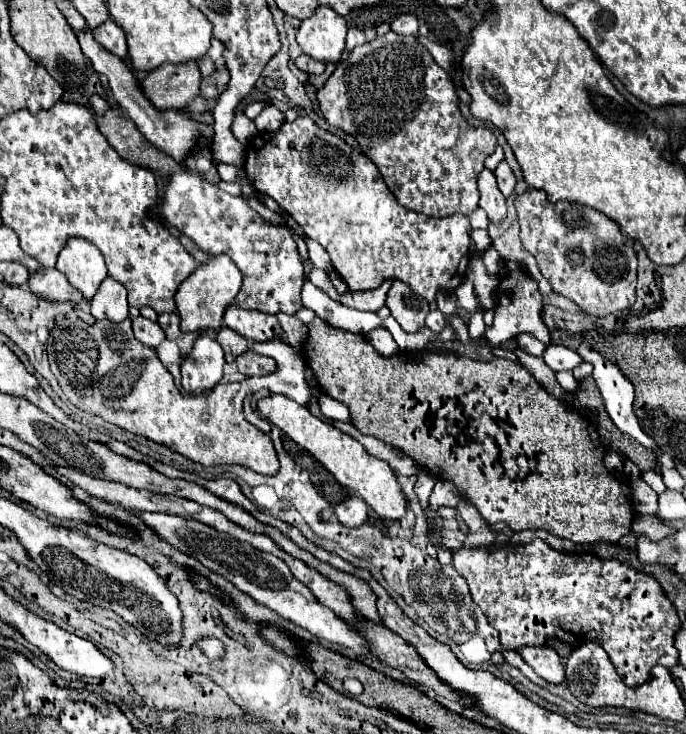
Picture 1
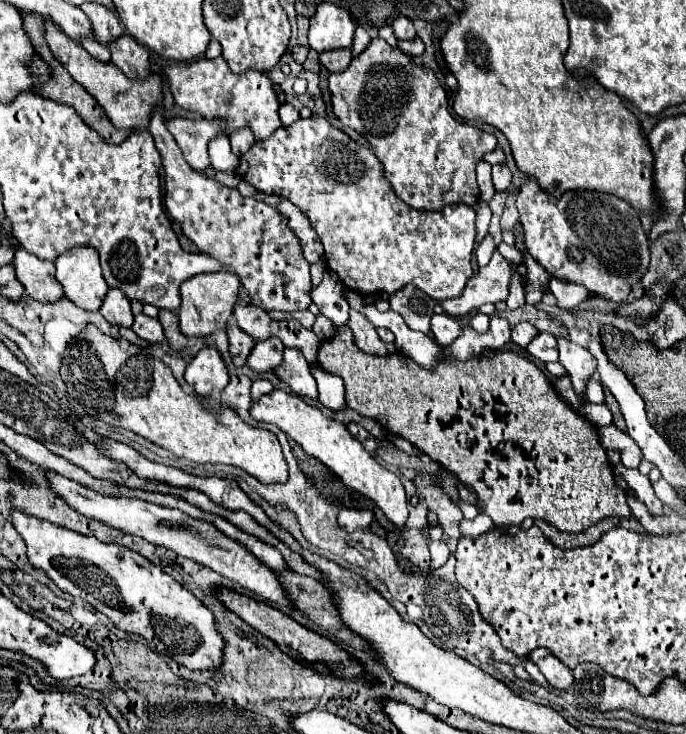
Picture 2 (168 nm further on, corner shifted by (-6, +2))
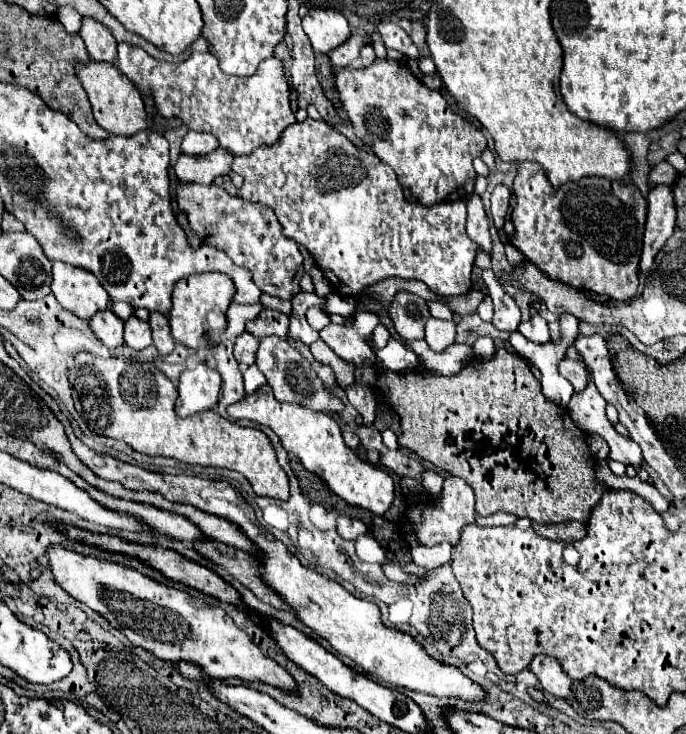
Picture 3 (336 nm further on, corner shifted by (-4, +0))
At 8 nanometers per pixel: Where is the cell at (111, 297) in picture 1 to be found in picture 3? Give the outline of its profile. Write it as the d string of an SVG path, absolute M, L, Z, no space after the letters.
M111 308L101 310L91 318L91 328L95 336L107 348L117 348L123 344L123 326L125 326L125 320L121 320Z

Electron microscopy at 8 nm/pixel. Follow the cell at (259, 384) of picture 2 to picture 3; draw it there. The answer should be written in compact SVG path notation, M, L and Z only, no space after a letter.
M255 364L249 368L243 368L243 378L245 378L245 394L251 394L267 384L265 376L259 372L259 368Z

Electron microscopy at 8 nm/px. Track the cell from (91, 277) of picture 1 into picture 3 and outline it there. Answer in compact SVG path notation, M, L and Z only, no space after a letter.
M53 262L51 290L61 306L83 320L89 320L95 312L105 310L109 304L109 294L95 274L65 262Z

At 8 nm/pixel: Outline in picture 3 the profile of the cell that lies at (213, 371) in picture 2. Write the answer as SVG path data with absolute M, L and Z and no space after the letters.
M199 362L193 370L185 370L179 378L179 398L175 412L179 416L191 416L209 410L217 404L221 392L221 376L215 368Z

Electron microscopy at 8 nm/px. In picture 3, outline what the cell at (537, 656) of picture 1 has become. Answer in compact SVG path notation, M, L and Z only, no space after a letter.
M537 654L529 666L533 670L533 674L539 678L543 690L551 692L557 698L567 698L571 692L571 678L567 676L565 670L561 670L563 666L559 666L559 662L551 656L541 656Z

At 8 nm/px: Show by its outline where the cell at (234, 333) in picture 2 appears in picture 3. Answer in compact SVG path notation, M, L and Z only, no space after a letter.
M243 332L243 334L237 338L237 342L235 342L235 358L237 358L237 362L239 362L243 368L251 366L251 364L255 362L255 352L257 352L257 348L259 348L259 340L257 340L255 336Z

